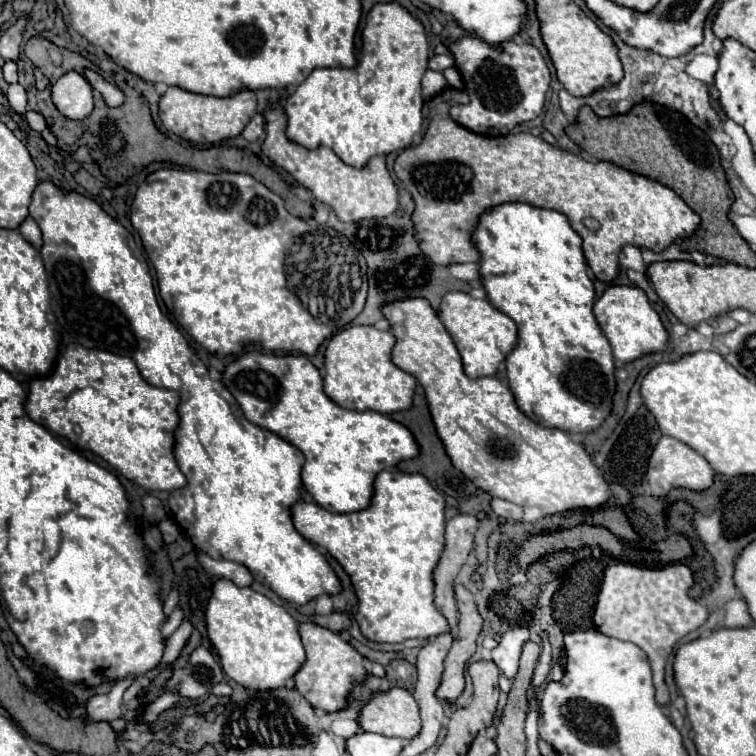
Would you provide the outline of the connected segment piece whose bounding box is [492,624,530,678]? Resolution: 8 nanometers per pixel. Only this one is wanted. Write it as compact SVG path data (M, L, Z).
M526 624L512 626L508 632L502 634L498 646L492 650L492 660L498 664L500 672L504 672L508 678L516 676L520 650L528 638L530 638L530 630Z

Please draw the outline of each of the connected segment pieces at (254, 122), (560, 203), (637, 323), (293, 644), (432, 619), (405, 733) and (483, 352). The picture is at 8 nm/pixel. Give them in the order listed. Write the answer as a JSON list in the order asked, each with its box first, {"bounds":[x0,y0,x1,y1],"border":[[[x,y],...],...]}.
[{"bounds":[242,112,264,142],"border":[[[258,112],[258,114],[254,114],[252,120],[246,124],[242,136],[244,136],[246,140],[254,142],[254,140],[258,140],[262,134],[264,134],[264,118],[262,118],[262,114]]]},{"bounds":[394,88,700,282],"border":[[[446,88],[430,98],[426,102],[430,110],[430,126],[422,142],[418,146],[402,150],[394,162],[394,172],[398,174],[398,180],[412,194],[414,200],[412,222],[416,230],[416,240],[420,244],[420,250],[430,260],[434,260],[434,264],[448,266],[454,262],[478,262],[480,254],[472,246],[470,232],[476,228],[478,216],[486,208],[498,206],[502,202],[528,202],[532,206],[550,208],[564,214],[572,230],[576,230],[576,234],[582,238],[582,250],[588,266],[592,268],[594,276],[604,282],[610,282],[618,274],[618,252],[622,250],[622,246],[632,244],[662,252],[676,238],[686,238],[698,228],[700,218],[674,190],[666,188],[664,184],[648,176],[634,174],[612,162],[584,160],[580,154],[556,148],[528,132],[496,138],[478,136],[450,118],[450,102],[468,102],[468,94],[464,90]]]},{"bounds":[594,284,668,364],"border":[[[628,284],[608,286],[604,294],[594,302],[594,316],[612,346],[614,358],[622,364],[642,354],[664,350],[668,344],[668,332],[664,330],[658,314],[650,306],[646,292],[636,286],[628,286]]]},{"bounds":[204,578,306,690],"border":[[[218,578],[210,586],[210,590],[212,590],[212,594],[210,594],[210,598],[206,600],[206,606],[204,606],[204,626],[206,626],[206,634],[208,634],[216,654],[220,658],[220,666],[222,666],[224,674],[228,678],[232,678],[234,682],[246,686],[246,688],[270,690],[270,688],[288,686],[294,672],[306,660],[296,620],[282,606],[276,606],[264,594],[258,594],[252,588],[240,588],[232,580]]]},{"bounds":[292,470,448,642],"border":[[[384,470],[374,480],[370,506],[358,512],[332,514],[314,502],[296,502],[292,506],[294,528],[312,544],[324,548],[336,558],[352,580],[356,592],[356,622],[362,634],[372,642],[404,642],[408,638],[430,638],[448,632],[448,622],[434,606],[432,570],[444,548],[444,498],[430,486],[422,474],[404,474]]]},{"bounds":[358,688,420,738],"border":[[[390,688],[388,692],[376,692],[360,710],[358,724],[366,732],[378,732],[384,736],[414,738],[420,730],[418,706],[408,690]]]},{"bounds":[438,292,516,378],"border":[[[448,292],[442,298],[440,312],[438,312],[442,324],[446,326],[448,334],[452,336],[464,364],[464,372],[470,378],[480,376],[494,376],[498,370],[498,364],[504,362],[504,358],[510,354],[510,350],[516,346],[516,324],[512,318],[496,310],[488,300],[476,300],[470,294],[464,292]]]}]

